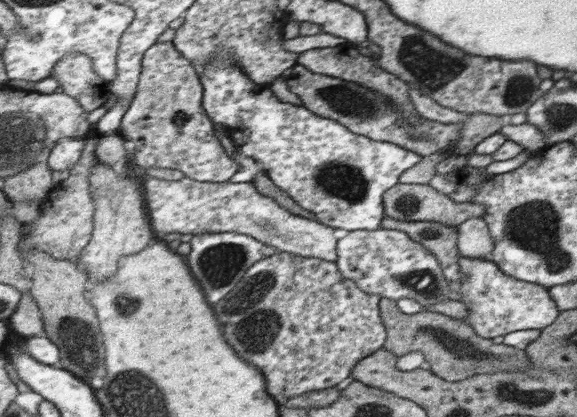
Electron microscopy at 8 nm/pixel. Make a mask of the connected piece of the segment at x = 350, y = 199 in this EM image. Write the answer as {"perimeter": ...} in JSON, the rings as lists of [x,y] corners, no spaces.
{"perimeter":[[[220,54],[215,62],[206,67],[202,87],[205,89],[203,107],[215,123],[225,125],[228,136],[241,151],[241,155],[251,157],[274,180],[281,191],[287,192],[291,199],[311,211],[315,220],[334,229],[375,230],[382,227],[386,219],[385,193],[401,183],[400,179],[407,170],[421,163],[423,156],[409,151],[399,144],[371,139],[357,135],[344,124],[334,119],[313,113],[304,106],[281,102],[271,92],[268,84],[252,81],[247,74],[238,69],[228,54]]]}

